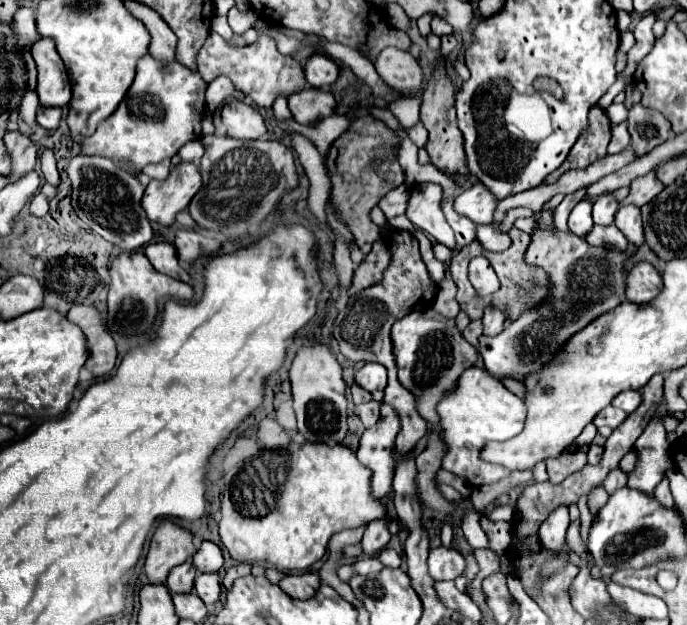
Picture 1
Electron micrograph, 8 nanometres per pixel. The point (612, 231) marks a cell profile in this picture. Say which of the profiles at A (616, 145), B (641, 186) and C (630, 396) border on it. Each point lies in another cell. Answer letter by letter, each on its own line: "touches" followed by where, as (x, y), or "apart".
A: apart
B: apart
C: apart

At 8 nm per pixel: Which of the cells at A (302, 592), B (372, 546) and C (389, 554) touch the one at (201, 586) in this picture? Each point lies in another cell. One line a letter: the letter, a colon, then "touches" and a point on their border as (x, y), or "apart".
A: apart
B: apart
C: apart

